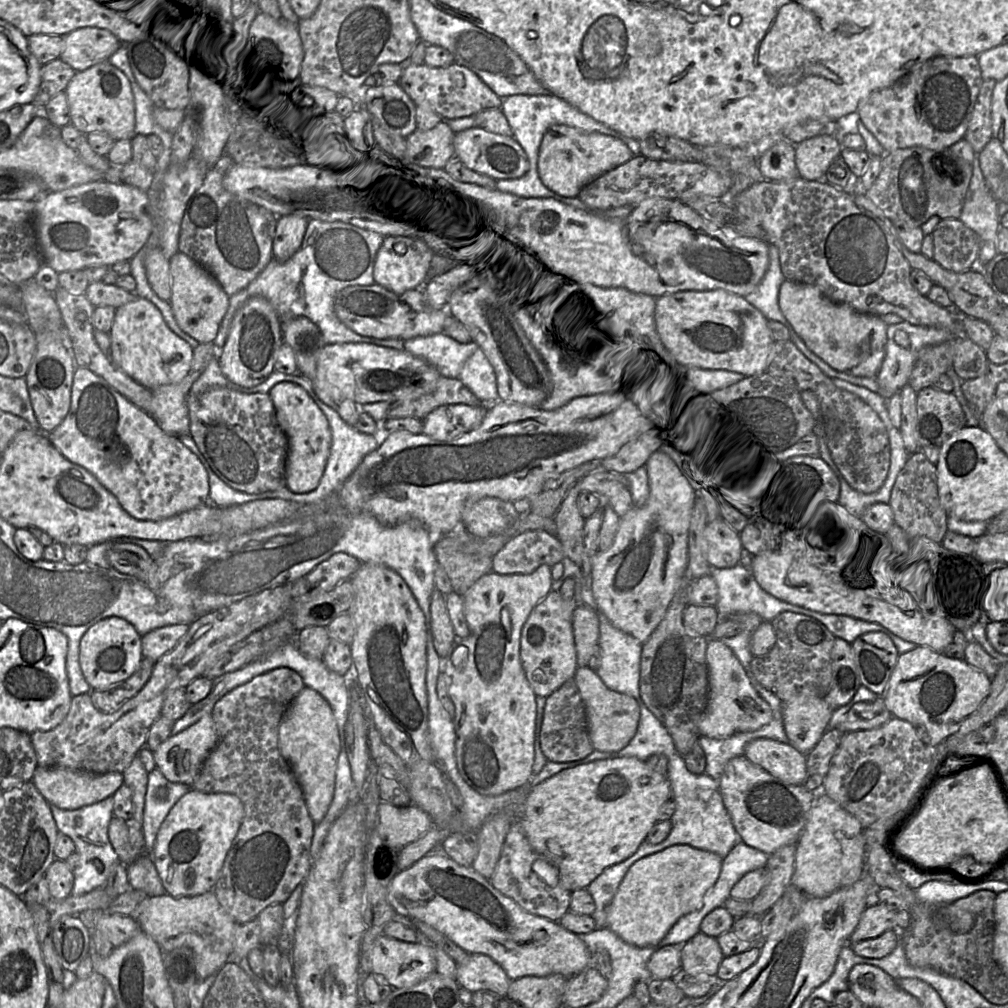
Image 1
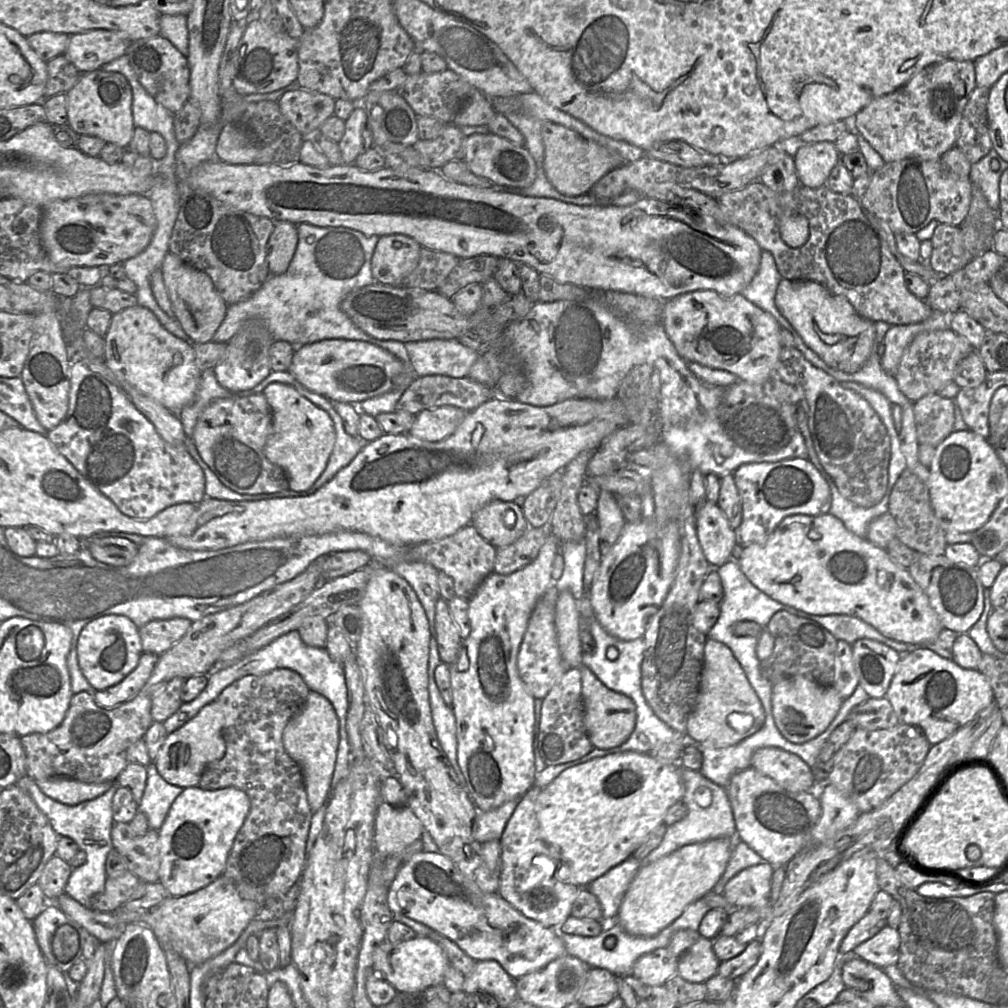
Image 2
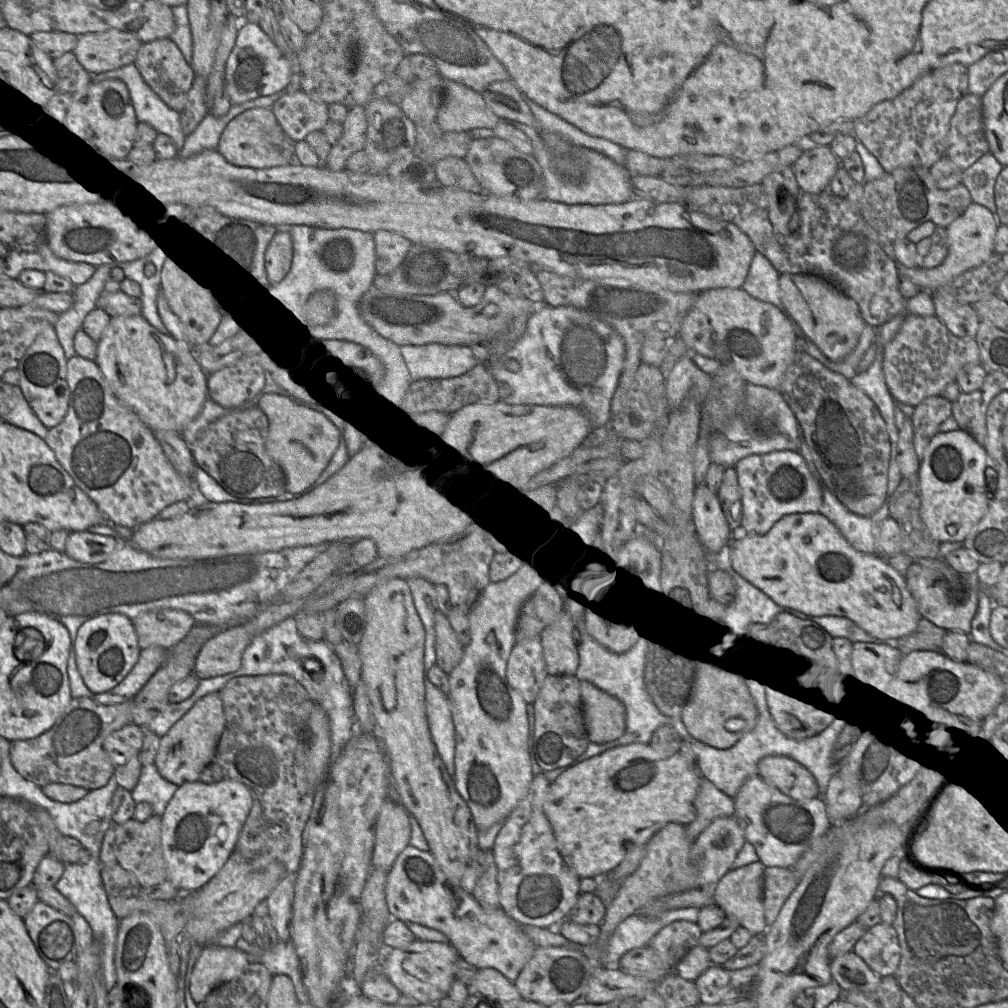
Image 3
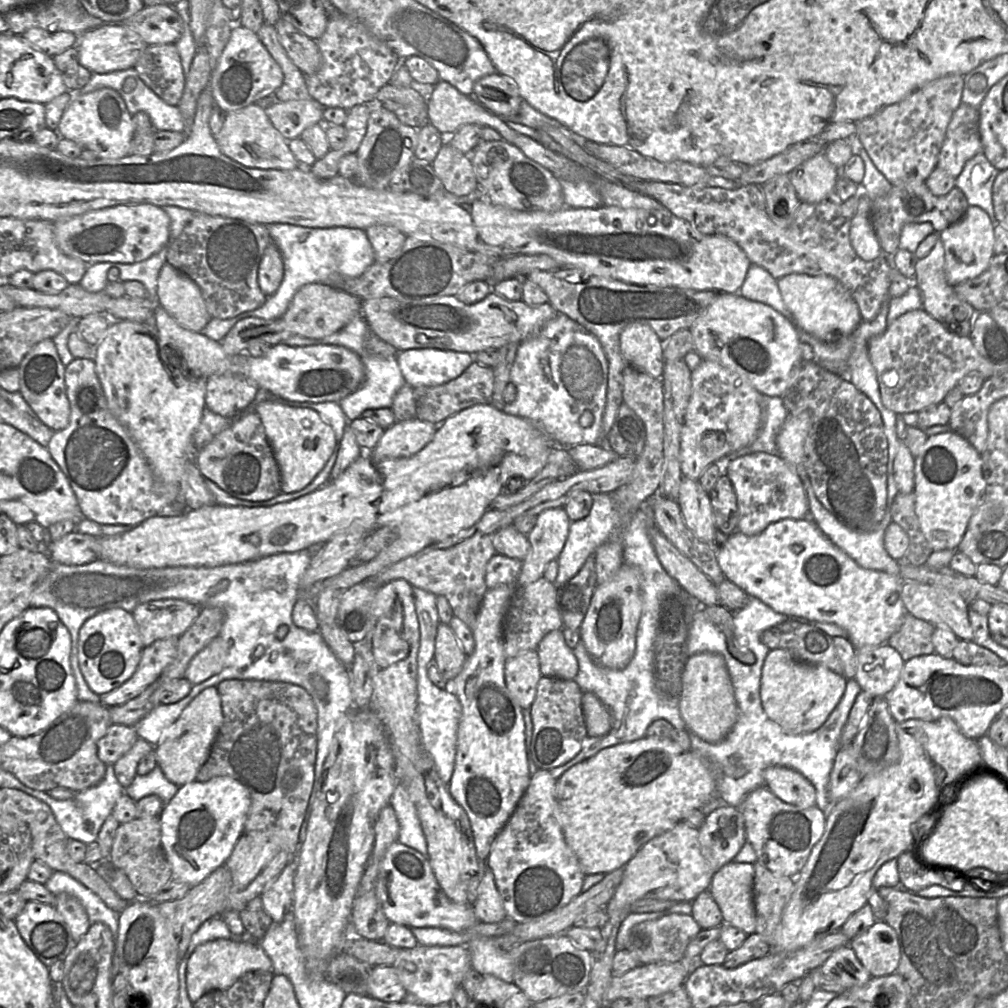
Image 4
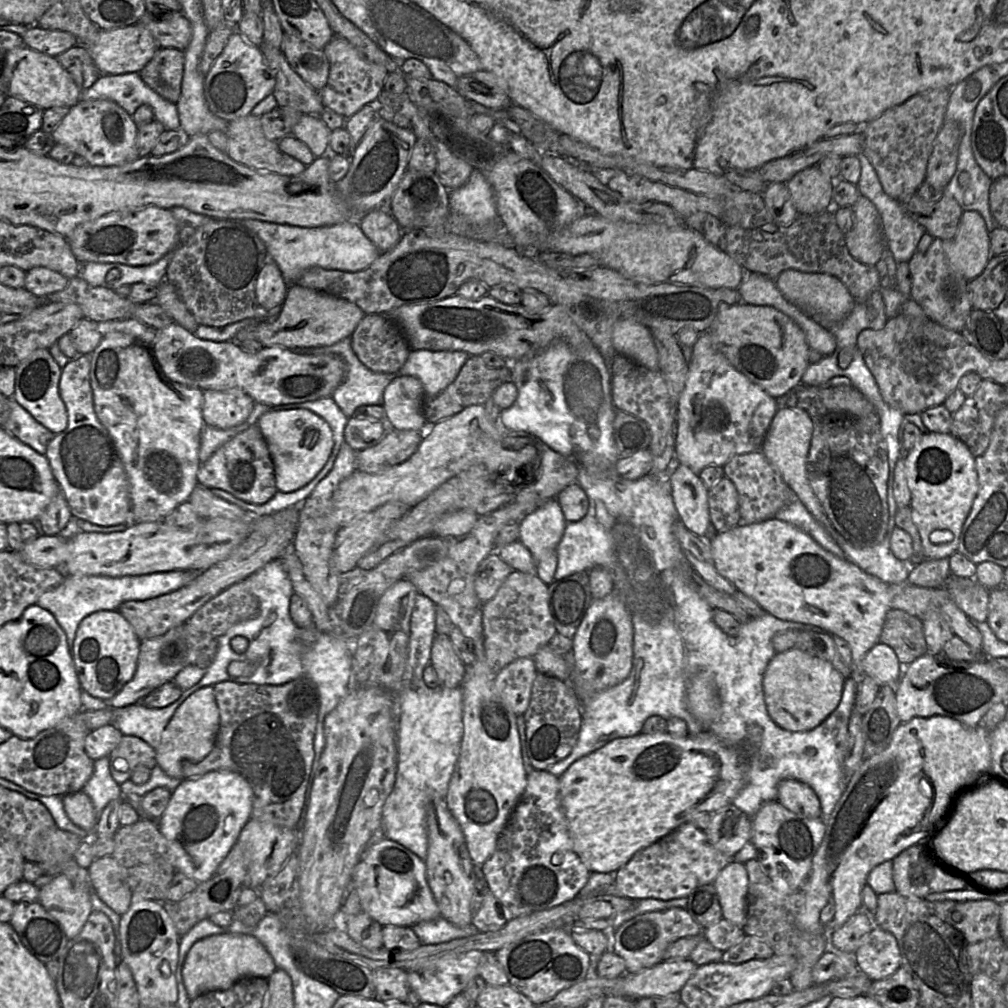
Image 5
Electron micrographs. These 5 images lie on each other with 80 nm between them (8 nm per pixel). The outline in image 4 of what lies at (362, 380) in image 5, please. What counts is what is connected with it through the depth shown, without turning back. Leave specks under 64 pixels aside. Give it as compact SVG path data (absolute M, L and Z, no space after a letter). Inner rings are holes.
M368 353L361 357L365 368L363 384L338 402L349 422L361 417L366 409L390 408L394 396L405 385L397 357L381 360L384 364L377 365L378 362Z

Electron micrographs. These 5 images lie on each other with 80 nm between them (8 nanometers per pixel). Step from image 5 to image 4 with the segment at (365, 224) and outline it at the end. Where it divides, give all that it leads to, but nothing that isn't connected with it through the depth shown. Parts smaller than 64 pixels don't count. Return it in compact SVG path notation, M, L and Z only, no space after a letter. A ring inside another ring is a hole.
M373 225L365 230L372 245L376 262L387 262L397 255L405 243L405 236L397 228Z

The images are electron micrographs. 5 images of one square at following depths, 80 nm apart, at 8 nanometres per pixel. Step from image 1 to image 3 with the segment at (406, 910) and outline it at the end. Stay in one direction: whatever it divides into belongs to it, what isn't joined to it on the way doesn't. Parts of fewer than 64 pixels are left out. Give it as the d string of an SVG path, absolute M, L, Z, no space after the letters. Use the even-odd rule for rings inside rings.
M408 845L398 855L388 870L385 894L387 906L393 919L405 923L414 922L441 932L449 939L449 944L457 950L459 956L469 964L478 969L494 968L513 983L531 960L537 948L523 932L521 925L505 914L501 908L484 909L472 894L467 893L460 886L452 886L448 883L430 852L420 851L411 845Z

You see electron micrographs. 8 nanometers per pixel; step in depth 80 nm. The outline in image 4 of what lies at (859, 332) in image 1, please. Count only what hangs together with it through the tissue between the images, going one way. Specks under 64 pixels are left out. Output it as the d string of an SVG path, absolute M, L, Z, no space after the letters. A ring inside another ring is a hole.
M792 273L777 279L777 285L795 325L814 337L828 342L851 335L863 321L854 298L843 284L828 275Z

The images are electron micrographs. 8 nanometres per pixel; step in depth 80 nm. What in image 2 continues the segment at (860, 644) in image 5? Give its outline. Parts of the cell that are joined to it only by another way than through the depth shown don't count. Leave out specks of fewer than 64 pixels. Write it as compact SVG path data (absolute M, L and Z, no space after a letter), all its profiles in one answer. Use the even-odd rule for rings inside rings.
M829 513L785 517L765 543L743 546L737 563L747 579L765 595L808 614L856 617L883 636L910 645L930 644L944 629L927 595L909 571L894 563L886 549L851 533L841 520Z

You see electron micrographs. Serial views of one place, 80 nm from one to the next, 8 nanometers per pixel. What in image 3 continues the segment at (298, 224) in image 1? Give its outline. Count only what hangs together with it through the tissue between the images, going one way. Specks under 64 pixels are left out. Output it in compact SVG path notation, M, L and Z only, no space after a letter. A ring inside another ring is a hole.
M278 228L266 248L263 268L270 286L282 281L291 267L293 258L292 237L286 228Z

